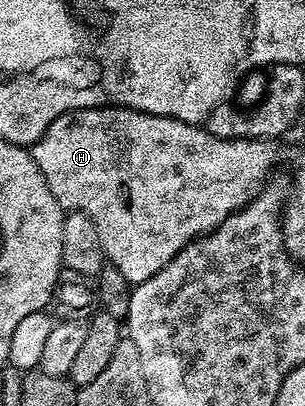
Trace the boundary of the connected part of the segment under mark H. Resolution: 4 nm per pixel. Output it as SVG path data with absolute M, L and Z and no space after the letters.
M103 107L101 109L77 109L60 115L50 124L48 131L44 131L42 138L32 146L30 154L36 167L40 167L40 175L44 175L44 183L48 183L48 191L56 195L56 203L60 203L63 211L81 211L84 215L88 215L88 219L92 219L96 227L96 235L100 235L102 254L105 255L107 262L114 265L116 271L120 271L120 275L124 275L124 279L130 281L131 286L135 286L152 279L152 275L156 275L156 271L164 268L188 242L220 227L224 219L228 219L236 210L243 209L253 199L267 178L271 176L270 168L278 161L278 149L274 145L277 144L270 139L261 141L216 139L211 133L207 133L205 128L189 125L171 117L148 115L135 109Z

